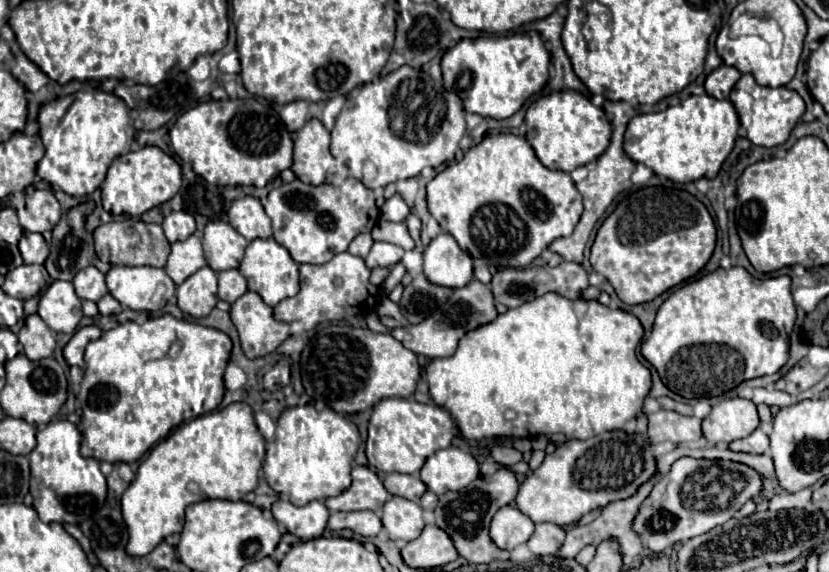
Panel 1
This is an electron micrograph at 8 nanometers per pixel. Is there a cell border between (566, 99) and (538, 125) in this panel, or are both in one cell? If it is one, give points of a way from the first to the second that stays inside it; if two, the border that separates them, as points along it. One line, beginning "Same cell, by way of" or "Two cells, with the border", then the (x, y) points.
Same cell, by way of (563, 108), (556, 113), (551, 123)

